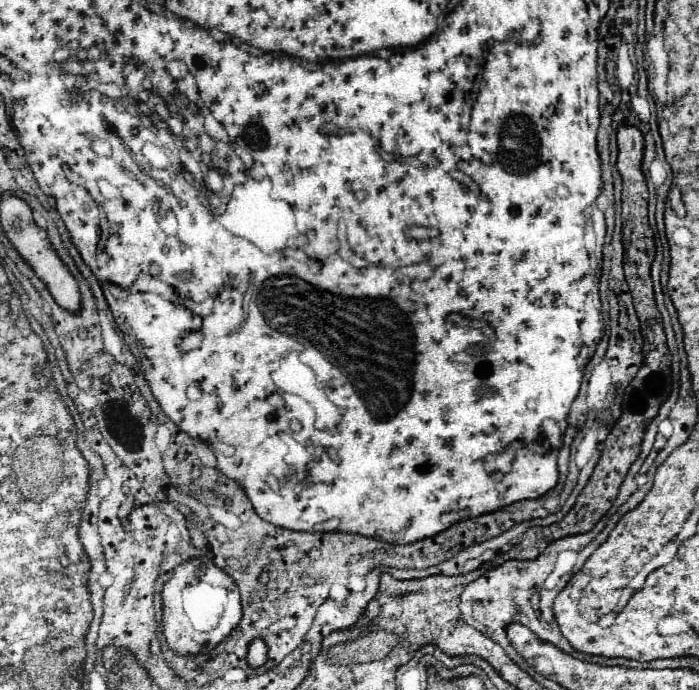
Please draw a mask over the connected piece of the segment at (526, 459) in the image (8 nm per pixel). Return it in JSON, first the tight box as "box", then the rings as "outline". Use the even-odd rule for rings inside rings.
{"box":[498,448,558,508],"outline":[[[520,448],[510,474],[504,476],[508,492],[504,500],[498,498],[498,508],[524,498],[542,498],[548,490],[552,490],[558,484],[556,456],[558,452],[550,452],[550,456],[536,456],[528,448]]]}

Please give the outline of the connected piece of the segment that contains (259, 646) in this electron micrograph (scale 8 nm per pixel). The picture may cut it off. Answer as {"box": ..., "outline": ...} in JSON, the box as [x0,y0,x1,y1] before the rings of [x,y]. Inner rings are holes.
{"box":[246,638,268,668],"outline":[[[256,638],[250,642],[248,646],[248,654],[246,654],[246,664],[250,668],[260,668],[264,666],[268,660],[268,644],[262,638]]]}

